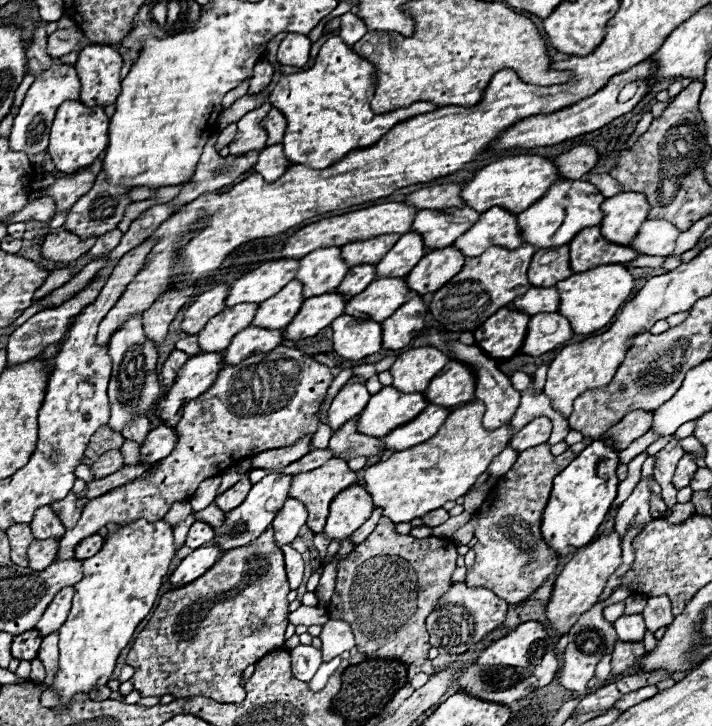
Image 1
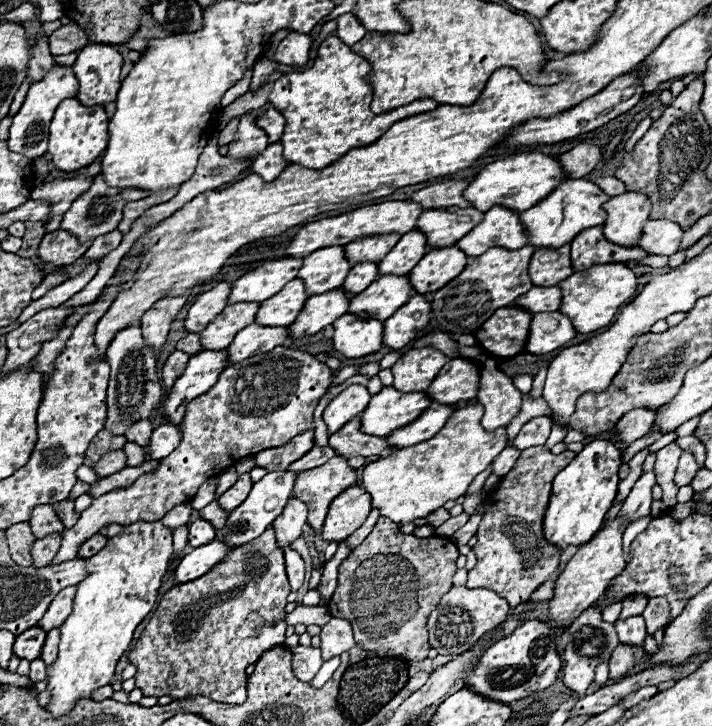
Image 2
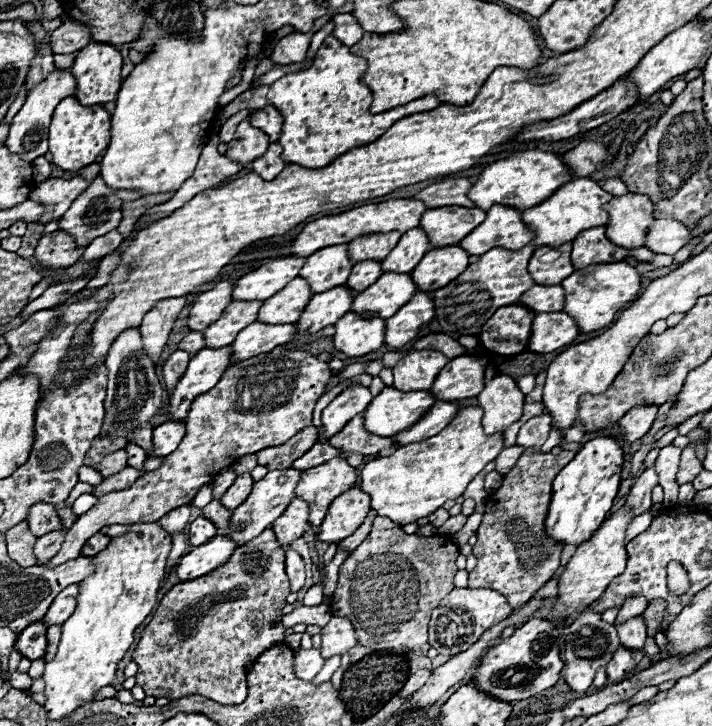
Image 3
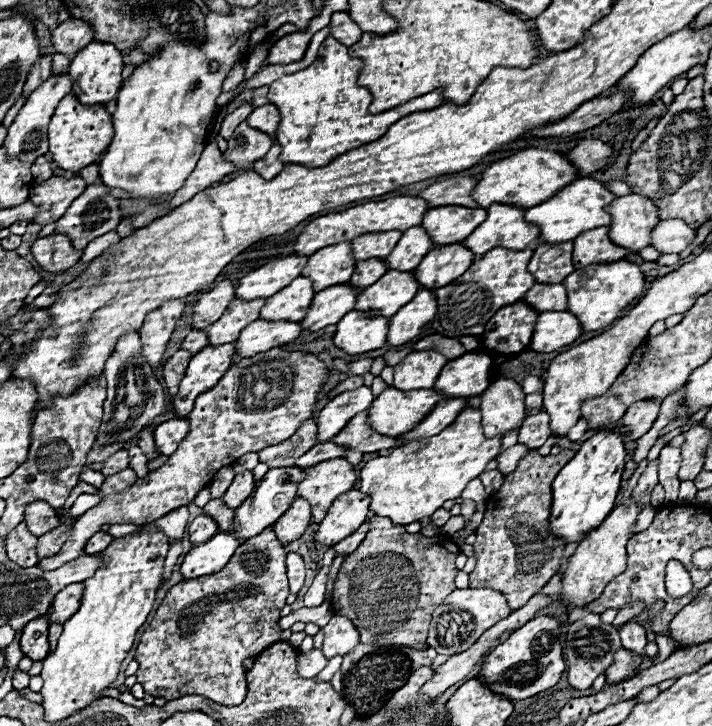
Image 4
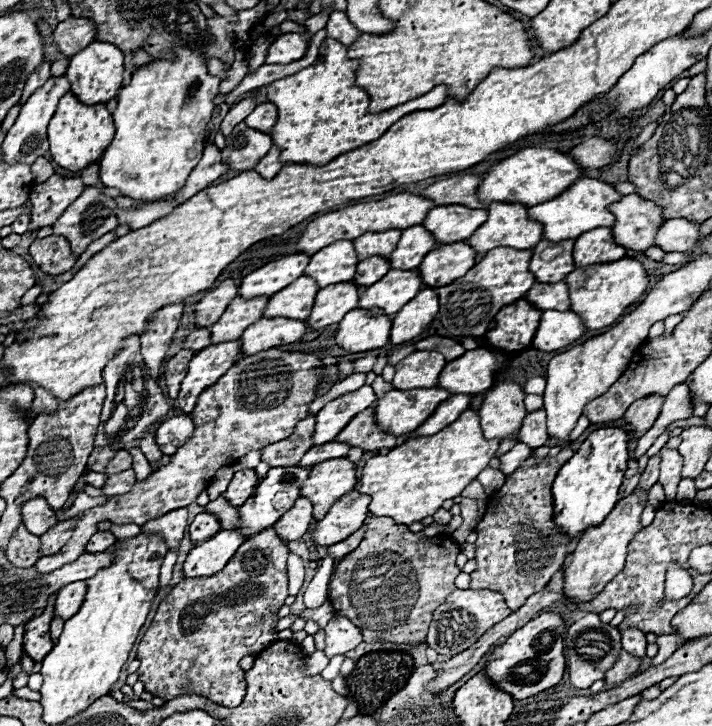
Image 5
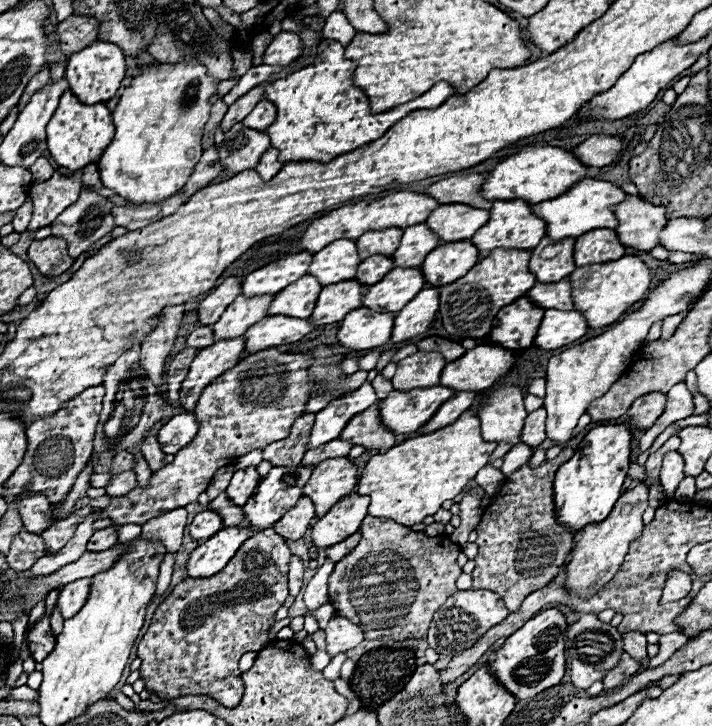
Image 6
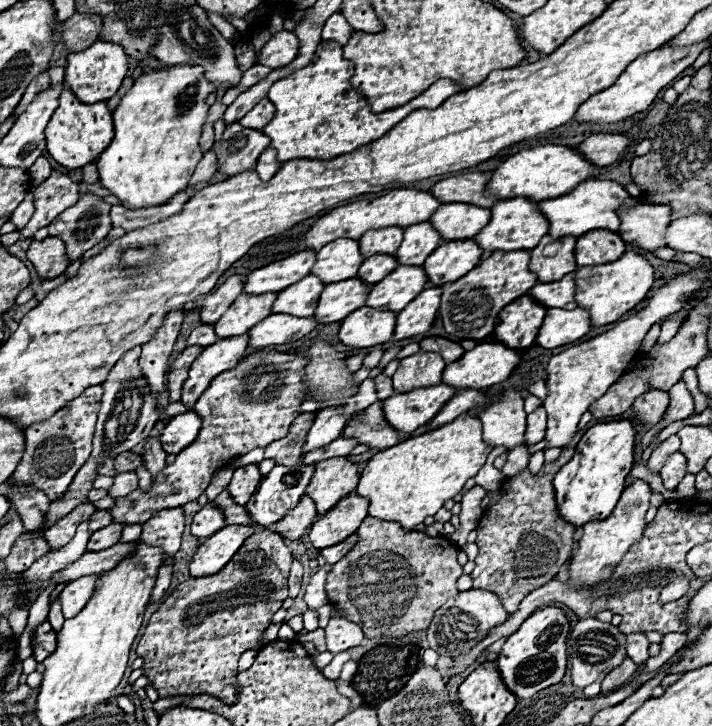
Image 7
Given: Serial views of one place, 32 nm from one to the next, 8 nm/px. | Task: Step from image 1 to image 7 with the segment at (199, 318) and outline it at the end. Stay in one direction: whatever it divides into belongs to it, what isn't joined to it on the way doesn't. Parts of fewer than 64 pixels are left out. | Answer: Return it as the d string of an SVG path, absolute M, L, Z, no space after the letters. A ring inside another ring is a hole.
M230 276L218 290L214 290L202 304L202 322L218 322L218 318L228 310L228 306L244 292L244 276Z

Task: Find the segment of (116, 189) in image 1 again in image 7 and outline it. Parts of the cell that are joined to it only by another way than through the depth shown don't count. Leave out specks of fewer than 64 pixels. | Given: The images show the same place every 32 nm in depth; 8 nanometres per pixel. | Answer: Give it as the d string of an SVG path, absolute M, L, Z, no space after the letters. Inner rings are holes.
M80 194L80 202L76 202L76 206L70 206L68 210L64 210L64 214L60 214L60 216L48 226L48 232L50 232L50 236L58 236L58 238L64 240L70 262L76 262L86 250L90 250L92 246L96 246L96 244L98 244L102 238L106 238L106 234L110 232L112 222L110 222L108 212L110 212L110 204L102 202L100 196Z

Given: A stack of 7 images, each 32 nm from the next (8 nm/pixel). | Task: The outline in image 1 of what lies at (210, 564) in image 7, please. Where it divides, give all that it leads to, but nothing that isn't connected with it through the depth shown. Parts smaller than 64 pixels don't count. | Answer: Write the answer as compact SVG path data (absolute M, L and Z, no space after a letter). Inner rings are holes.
M216 544L196 548L192 554L188 554L186 558L182 558L182 562L178 564L178 568L172 572L172 576L170 576L172 588L184 586L184 584L200 578L200 576L206 574L222 556L224 556L224 550L222 550L220 546L216 546Z

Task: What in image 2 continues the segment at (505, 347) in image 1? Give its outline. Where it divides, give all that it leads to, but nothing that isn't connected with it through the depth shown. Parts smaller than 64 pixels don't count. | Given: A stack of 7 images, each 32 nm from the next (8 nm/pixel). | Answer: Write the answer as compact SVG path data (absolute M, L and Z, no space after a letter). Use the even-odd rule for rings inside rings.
M518 306L500 308L476 332L478 344L492 356L516 356L526 346L530 322L532 314Z

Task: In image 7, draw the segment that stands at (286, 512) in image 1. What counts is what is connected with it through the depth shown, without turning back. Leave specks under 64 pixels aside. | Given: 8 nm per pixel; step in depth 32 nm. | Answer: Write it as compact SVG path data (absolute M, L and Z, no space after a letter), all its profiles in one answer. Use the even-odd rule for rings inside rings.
M304 496L296 508L292 508L280 522L276 522L276 532L282 538L288 540L298 540L306 534L306 530L312 526L312 522L316 520L318 512L316 512L316 504L310 496Z

